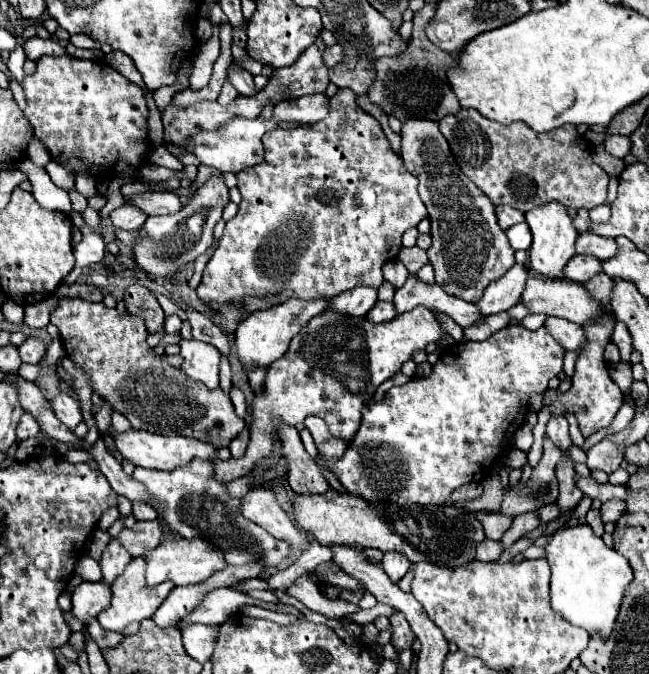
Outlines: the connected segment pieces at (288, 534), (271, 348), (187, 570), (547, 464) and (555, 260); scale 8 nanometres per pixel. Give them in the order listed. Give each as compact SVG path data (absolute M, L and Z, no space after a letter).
M253 488L247 492L243 498L243 516L261 528L267 528L271 536L285 540L293 548L307 550L311 546L309 536L291 522L287 512L275 502L275 494L269 488Z
M289 298L287 302L269 308L269 310L259 310L251 314L247 320L243 320L237 330L235 330L235 350L237 358L243 366L243 370L249 370L253 366L257 368L267 368L271 362L279 360L287 350L291 338L317 314L325 312L329 306L329 300L317 298L317 300L299 300L299 298Z
M177 538L177 540L165 540L157 548L149 550L143 560L147 562L147 586L155 588L161 582L173 582L175 586L187 586L187 584L197 584L205 578L209 578L213 572L223 570L227 562L223 560L223 554L215 550L215 546L207 544L205 540L199 538Z
M545 438L543 458L533 468L531 480L523 486L513 486L507 490L507 494L503 496L499 514L515 518L525 512L537 512L541 506L555 502L555 498L557 498L555 468L561 462L561 458L570 458L574 462L580 463L580 461L585 462L586 453L577 446L571 446L569 450L561 452L555 444L551 444L549 438Z
M545 202L525 214L525 220L533 232L533 244L529 250L529 260L531 260L531 270L535 270L541 276L551 276L559 278L563 274L565 264L569 258L575 256L575 240L579 232L573 226L573 218L567 214L567 208L561 202Z

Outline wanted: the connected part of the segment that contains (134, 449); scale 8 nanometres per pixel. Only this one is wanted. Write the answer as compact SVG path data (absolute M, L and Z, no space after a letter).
M131 428L127 432L117 432L113 436L113 442L127 462L135 466L143 466L143 468L153 468L153 470L177 468L179 464L185 464L193 456L201 456L203 460L215 460L215 446L203 444L199 440L191 440L185 436L163 436L163 434L151 434L147 430Z

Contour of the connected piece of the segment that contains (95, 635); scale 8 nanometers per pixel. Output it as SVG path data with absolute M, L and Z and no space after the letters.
M91 620L91 624L87 626L87 632L91 634L91 638L97 642L97 646L101 650L111 650L117 648L123 640L123 634L115 634L115 632L103 632L103 628L99 626L97 620Z

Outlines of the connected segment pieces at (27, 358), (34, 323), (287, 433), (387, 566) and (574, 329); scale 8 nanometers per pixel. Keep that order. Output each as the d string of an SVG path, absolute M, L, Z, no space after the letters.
M27 338L21 346L19 346L19 354L21 354L21 360L25 364L39 364L43 354L45 354L45 344L41 340L35 340L35 338Z
M53 294L41 302L25 306L25 324L31 328L45 328L49 324L49 312L57 306L59 298Z
M283 428L283 456L289 460L287 482L293 492L327 492L329 484L303 448L295 428Z
M385 552L381 564L383 564L383 570L387 572L387 576L391 576L391 580L395 584L407 574L407 570L411 566L411 562L401 552Z
M547 318L545 328L565 350L575 350L579 344L583 344L583 328L579 324L563 318Z

